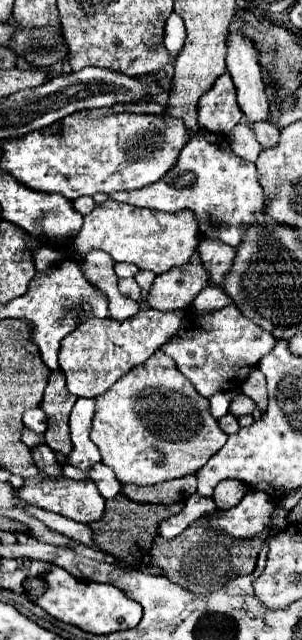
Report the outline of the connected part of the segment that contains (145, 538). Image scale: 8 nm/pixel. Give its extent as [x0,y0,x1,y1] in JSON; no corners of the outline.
[89,495,185,567]

